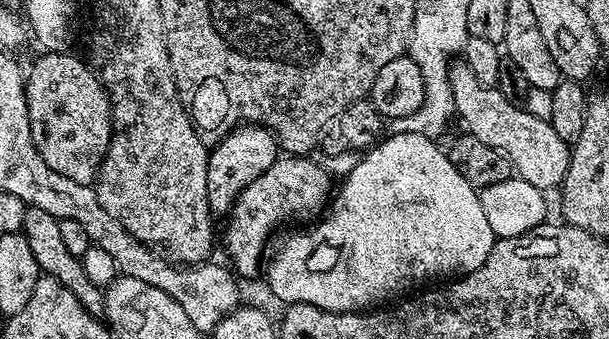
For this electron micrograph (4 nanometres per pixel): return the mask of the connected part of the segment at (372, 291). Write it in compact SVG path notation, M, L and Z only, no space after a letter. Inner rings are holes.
M413 132L388 133L376 142L360 157L357 168L342 179L343 187L340 190L338 187L334 199L335 211L328 218L320 217L311 224L316 226L301 231L276 252L267 270L268 288L283 304L304 302L338 314L353 314L382 307L406 295L414 282L426 278L447 280L481 268L496 236L485 220L476 187L470 186L465 176L457 172L448 151L444 147L442 150L439 144L434 138Z

